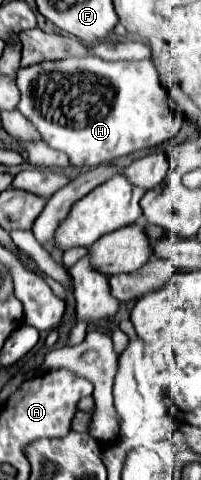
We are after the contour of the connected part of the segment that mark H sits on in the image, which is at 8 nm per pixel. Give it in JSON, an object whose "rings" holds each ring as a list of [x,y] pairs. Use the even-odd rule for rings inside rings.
{"rings":[[[89,54],[83,58],[39,62],[27,68],[19,68],[17,86],[21,90],[21,100],[17,106],[21,114],[25,114],[31,120],[41,138],[51,148],[65,152],[73,166],[99,166],[105,160],[113,160],[143,148],[157,146],[165,140],[175,138],[183,124],[183,112],[179,108],[171,108],[169,94],[161,86],[159,72],[151,60],[105,62],[99,56]],[[41,72],[49,74],[41,78]]]}

